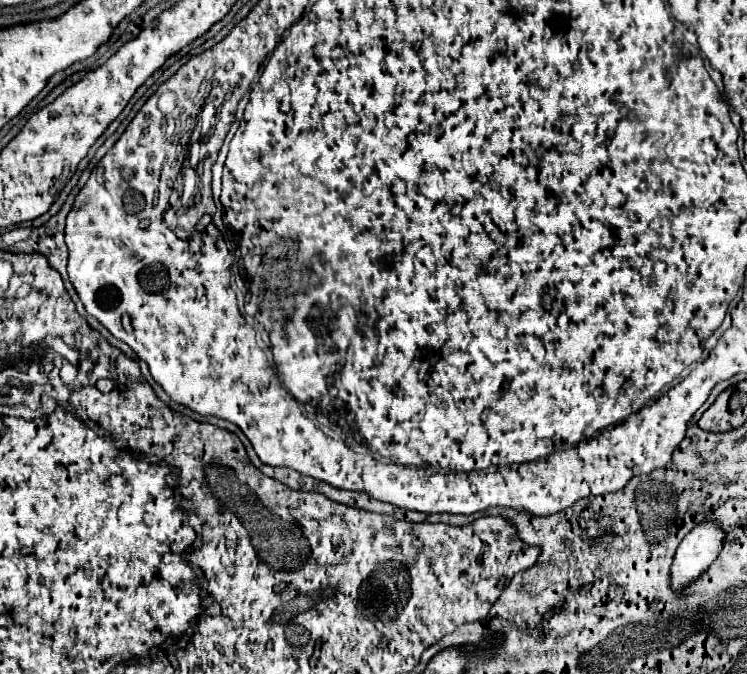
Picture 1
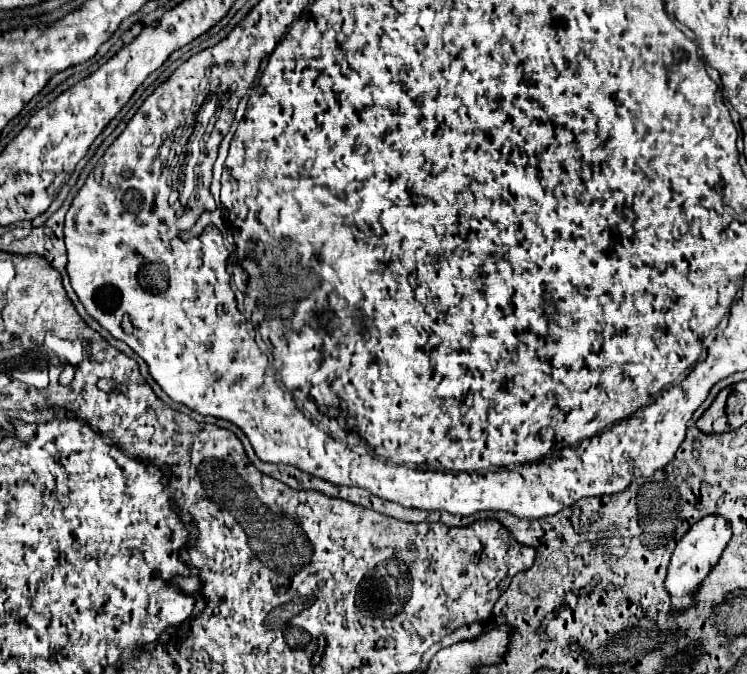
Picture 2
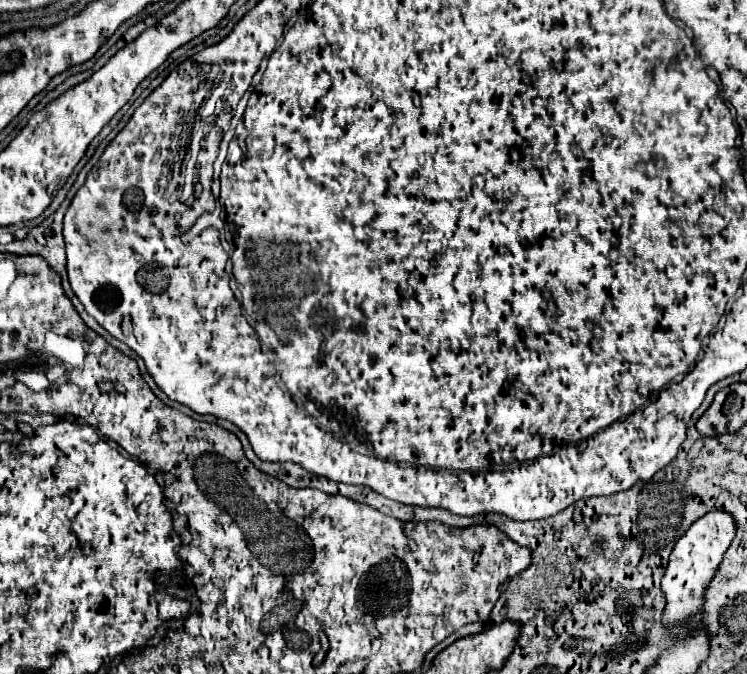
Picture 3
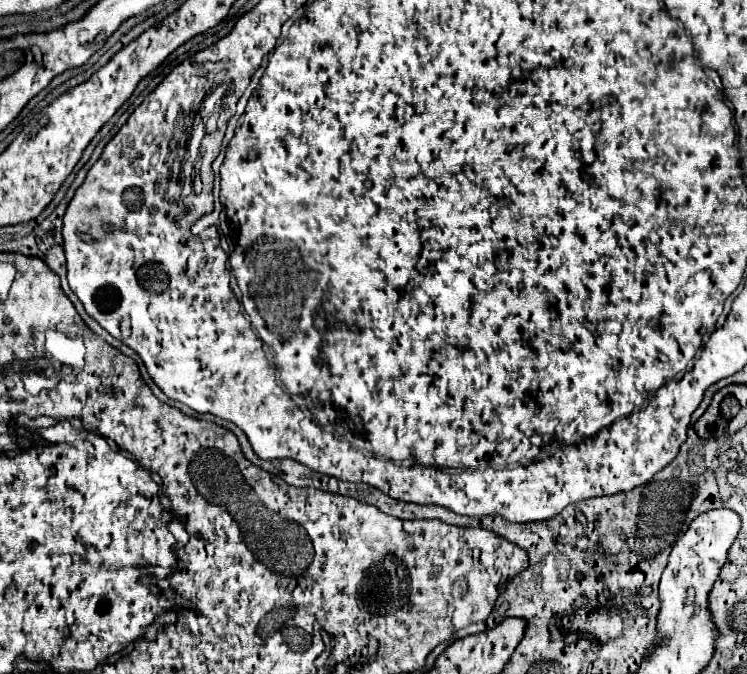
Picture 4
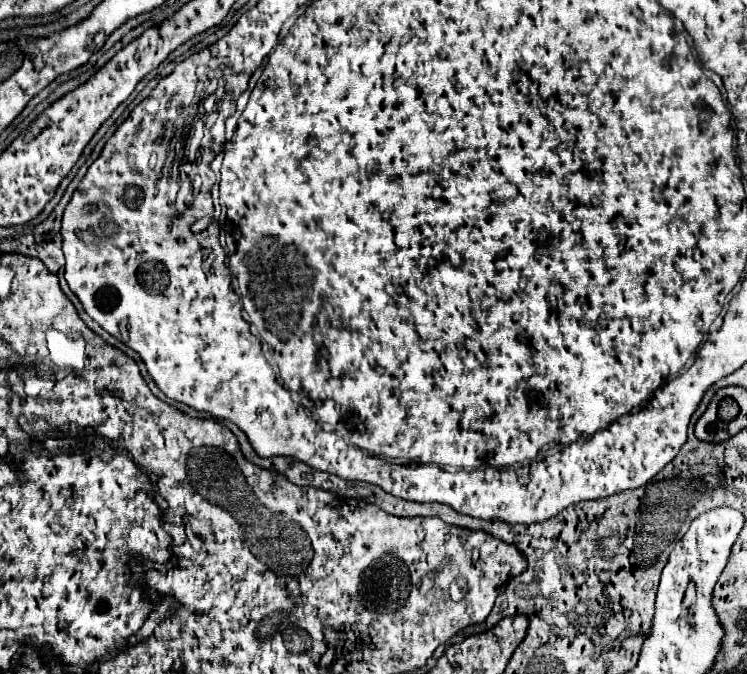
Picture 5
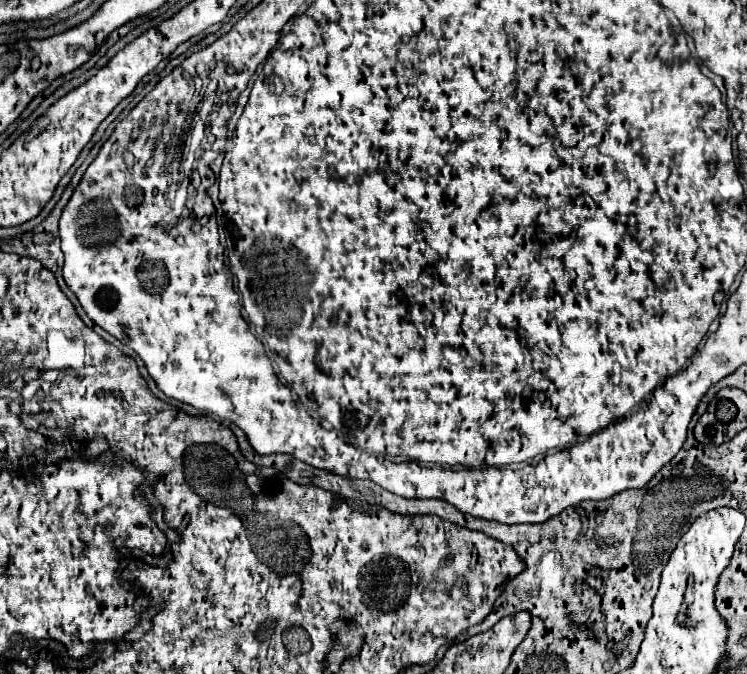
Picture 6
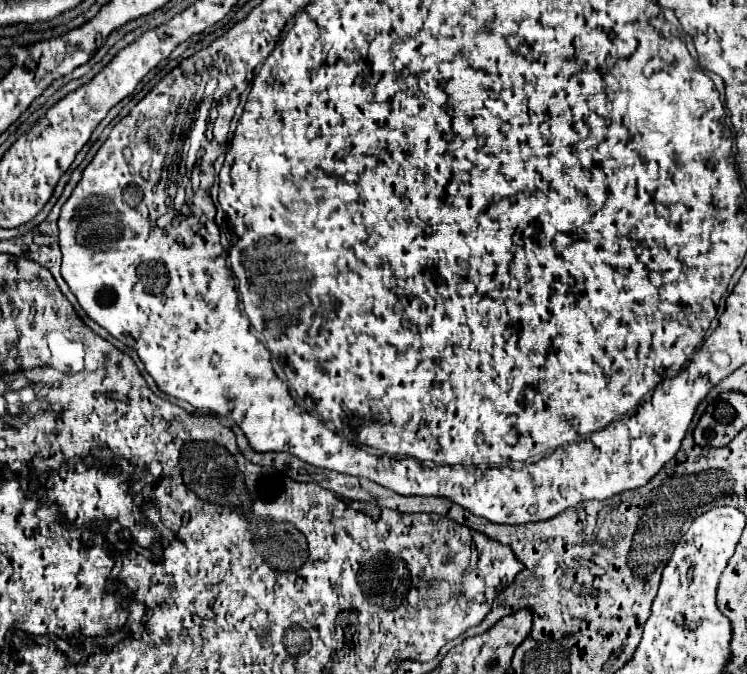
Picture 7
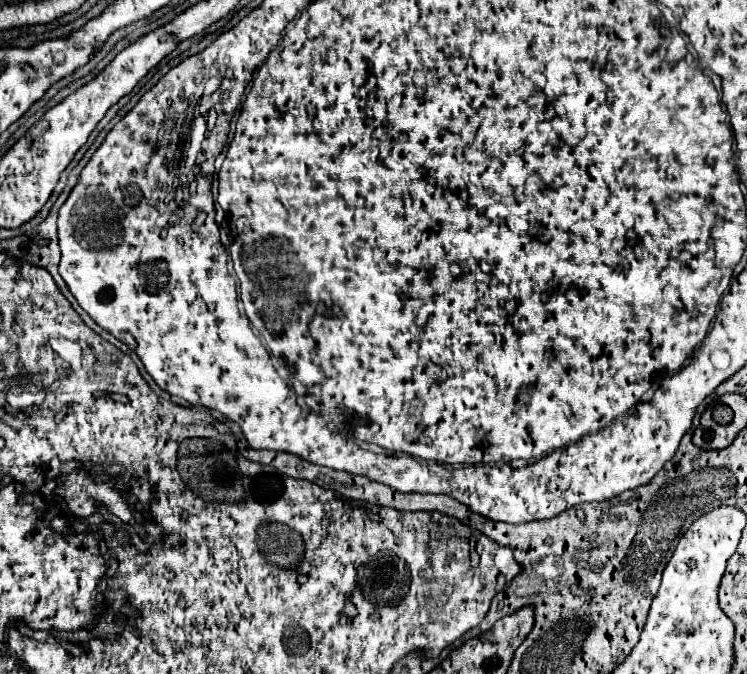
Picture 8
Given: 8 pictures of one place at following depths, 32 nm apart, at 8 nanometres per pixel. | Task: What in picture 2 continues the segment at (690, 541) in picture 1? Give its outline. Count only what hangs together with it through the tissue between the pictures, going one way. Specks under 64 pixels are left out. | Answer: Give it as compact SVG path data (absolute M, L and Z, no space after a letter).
M706 516L704 520L696 522L688 530L688 534L678 542L678 546L672 554L670 568L668 568L668 578L666 578L666 586L668 586L668 592L672 596L674 610L688 608L688 604L692 602L692 594L694 594L696 586L704 580L704 576L710 574L712 564L716 564L716 560L720 558L728 540L730 540L728 522L724 522L722 516Z

